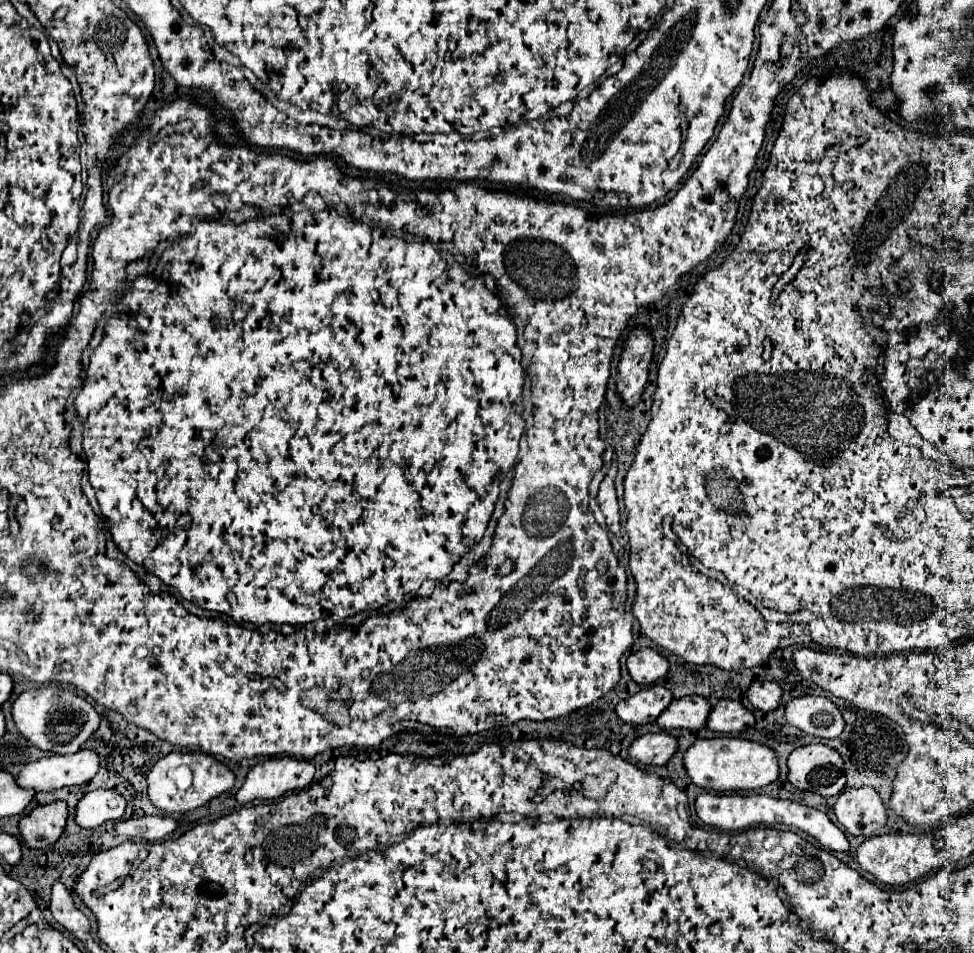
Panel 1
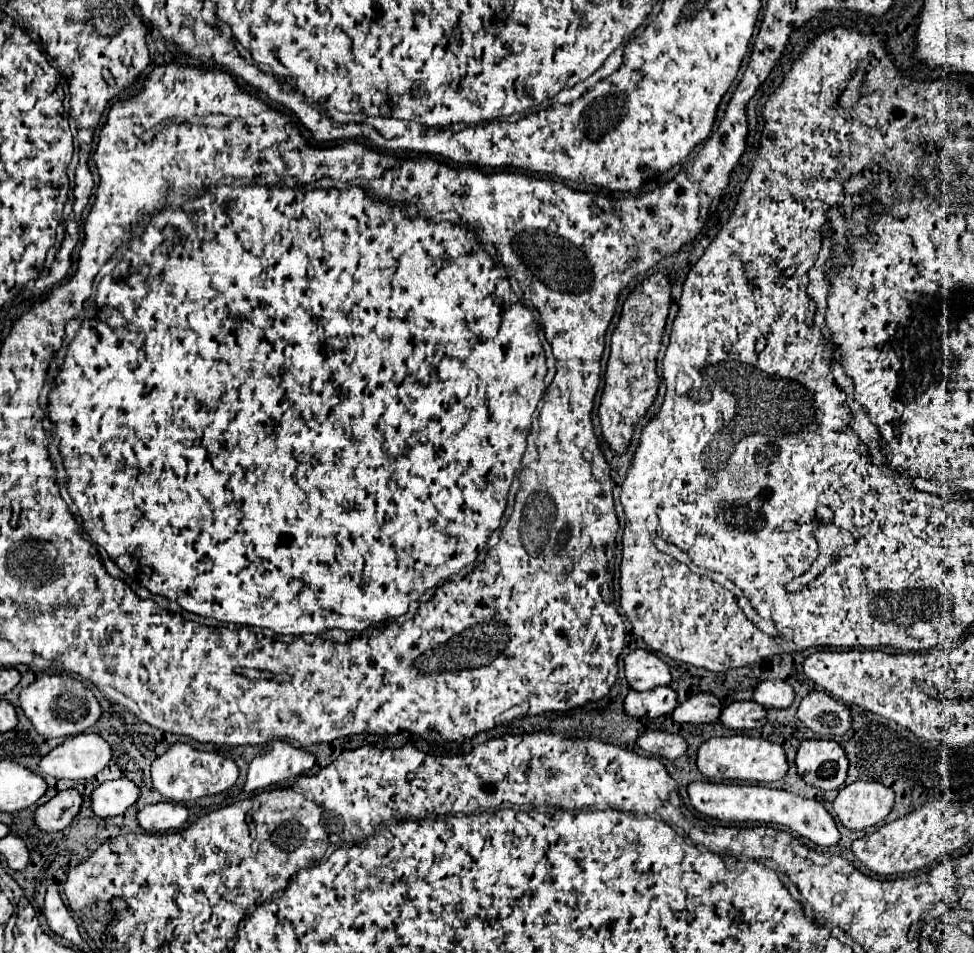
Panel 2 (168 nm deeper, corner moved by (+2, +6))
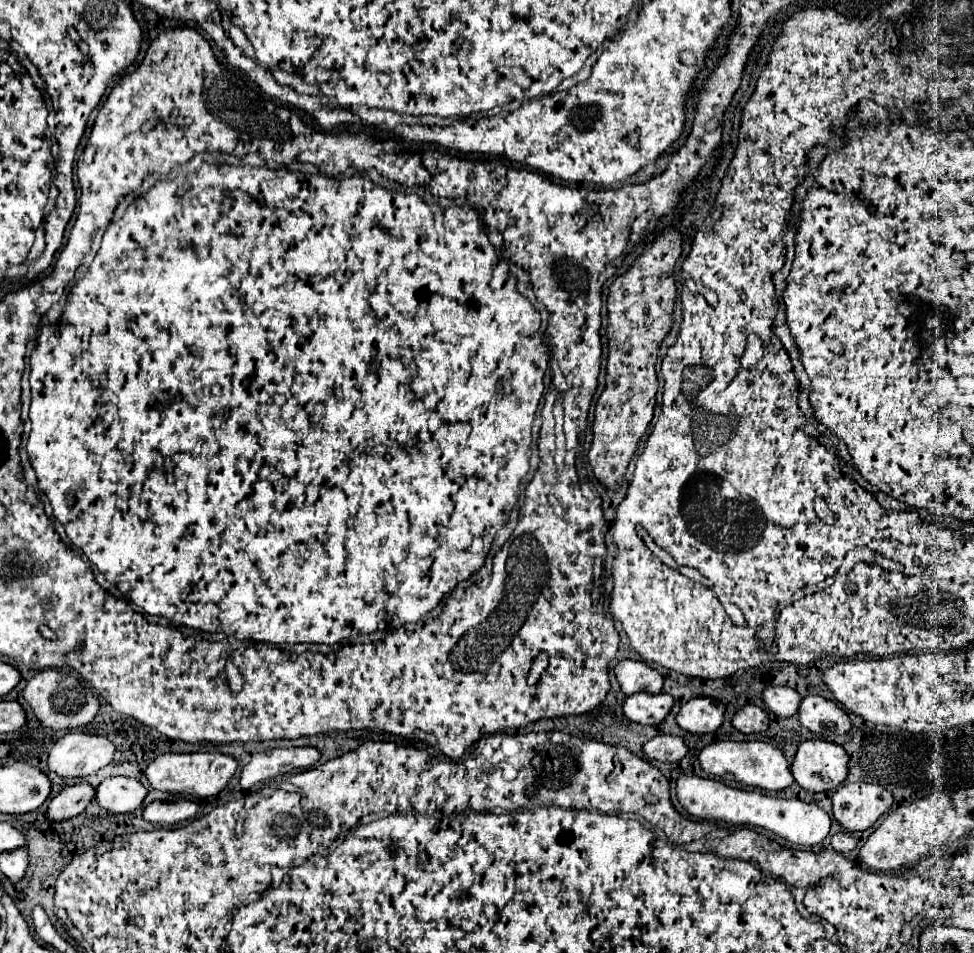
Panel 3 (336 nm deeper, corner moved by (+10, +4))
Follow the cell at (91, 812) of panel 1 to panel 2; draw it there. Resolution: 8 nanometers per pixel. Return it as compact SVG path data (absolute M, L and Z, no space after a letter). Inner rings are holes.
M109 780L97 786L91 794L91 812L99 818L123 814L135 800L139 790L131 780Z

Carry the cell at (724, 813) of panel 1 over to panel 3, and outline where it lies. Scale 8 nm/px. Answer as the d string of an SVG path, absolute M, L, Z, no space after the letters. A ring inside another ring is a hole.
M679 776L677 778L677 798L681 806L695 818L701 820L723 820L729 824L739 826L757 826L775 832L777 836L799 844L799 846L813 846L825 840L831 828L831 818L825 810L821 810L815 804L801 802L797 798L793 800L781 800L781 798L769 798L759 792L747 792L737 790L731 786L725 786L719 780L709 780L701 776Z

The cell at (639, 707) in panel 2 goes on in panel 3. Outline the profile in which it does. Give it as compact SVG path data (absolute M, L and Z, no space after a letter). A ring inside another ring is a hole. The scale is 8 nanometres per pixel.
M633 694L625 700L623 712L631 722L637 724L659 724L673 708L673 698L669 694Z

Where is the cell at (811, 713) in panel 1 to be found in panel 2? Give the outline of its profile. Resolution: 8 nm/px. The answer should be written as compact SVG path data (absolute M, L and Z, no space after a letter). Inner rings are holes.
M809 692L799 708L797 718L811 728L815 734L825 738L829 736L843 736L851 728L851 714L841 702L837 702L827 692Z

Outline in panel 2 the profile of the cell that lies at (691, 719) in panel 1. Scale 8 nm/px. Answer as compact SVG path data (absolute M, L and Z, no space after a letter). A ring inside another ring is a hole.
M693 694L683 704L679 704L671 712L673 722L687 722L687 724L709 724L717 722L721 714L721 702L713 694Z

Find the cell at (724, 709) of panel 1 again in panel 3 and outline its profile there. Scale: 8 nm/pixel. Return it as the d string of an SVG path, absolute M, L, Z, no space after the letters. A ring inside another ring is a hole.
M747 704L733 716L733 726L743 734L765 732L769 728L769 714L755 704Z

